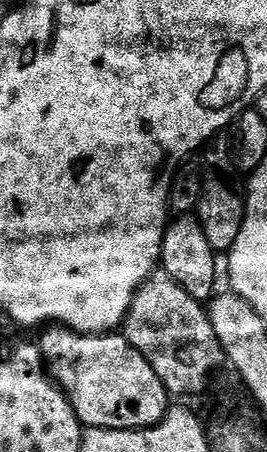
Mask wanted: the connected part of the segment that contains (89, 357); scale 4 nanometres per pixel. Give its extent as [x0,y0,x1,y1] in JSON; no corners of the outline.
[40,325,171,431]

